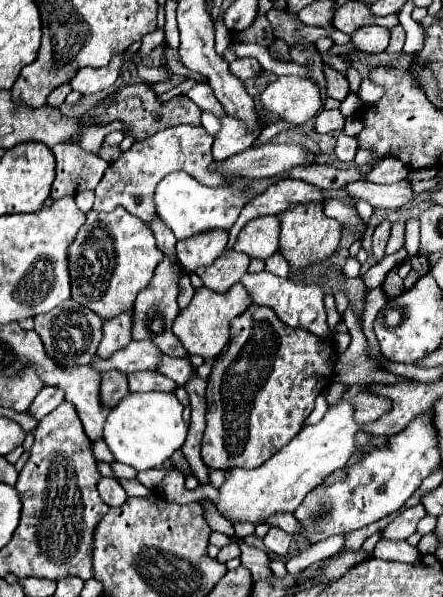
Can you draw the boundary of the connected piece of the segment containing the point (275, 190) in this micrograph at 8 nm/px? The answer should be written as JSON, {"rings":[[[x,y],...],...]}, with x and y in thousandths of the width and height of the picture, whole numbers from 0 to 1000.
{"rings":[[[641,298],[623,308],[605,312],[587,328],[578,328],[542,358],[533,375],[519,385],[519,402],[510,409],[510,419],[519,419],[533,405],[537,389],[573,365],[600,362],[600,358],[637,358],[659,342],[700,342],[700,338],[731,338],[731,322],[713,312],[695,312],[682,302]]]}

